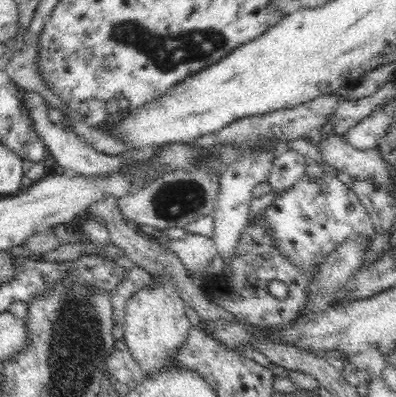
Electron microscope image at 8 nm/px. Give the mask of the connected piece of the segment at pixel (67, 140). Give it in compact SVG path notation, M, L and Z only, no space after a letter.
M20 87L22 91L22 103L24 103L24 111L30 115L34 126L34 133L42 139L46 150L54 156L57 164L61 166L62 170L66 173L80 173L86 176L104 176L108 172L114 172L114 170L120 170L120 168L126 168L130 164L136 164L136 161L128 161L121 158L120 155L107 155L103 152L97 151L92 148L84 138L78 136L70 129L64 129L60 124L54 124L48 116L48 110L50 109L44 97L37 92L31 90L25 90Z

